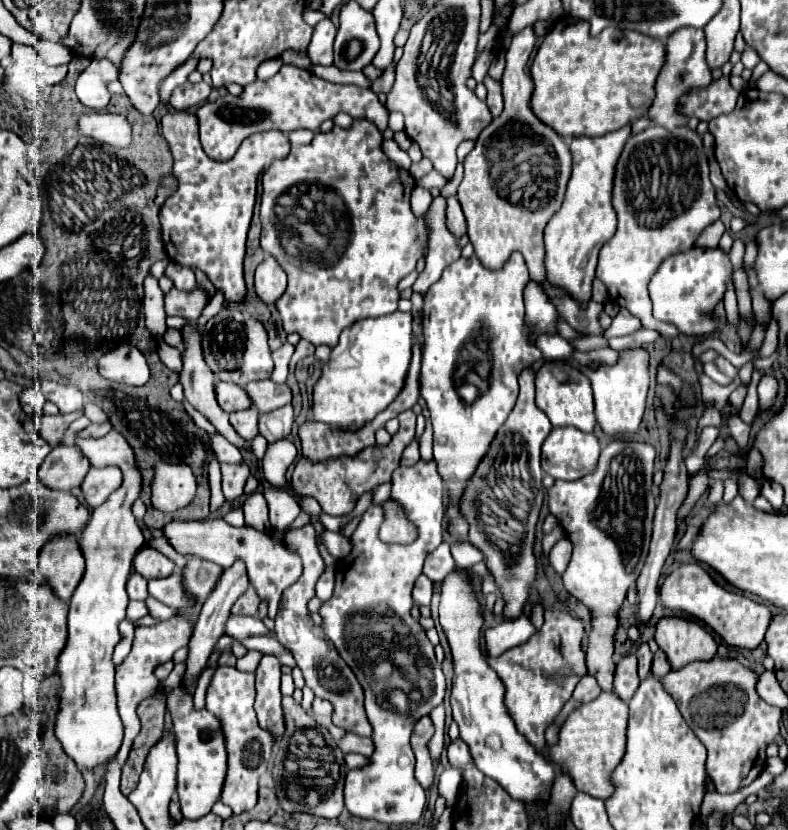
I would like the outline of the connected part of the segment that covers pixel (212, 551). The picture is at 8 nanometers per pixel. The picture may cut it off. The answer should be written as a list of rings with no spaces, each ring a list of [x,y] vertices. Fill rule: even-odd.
[[[206,518],[196,522],[180,522],[172,520],[166,526],[162,526],[162,534],[168,540],[168,544],[182,556],[198,556],[202,560],[210,560],[214,564],[220,564],[222,568],[228,568],[236,558],[242,558],[248,568],[250,584],[256,588],[262,600],[268,600],[268,616],[274,620],[278,614],[278,602],[282,592],[294,584],[302,572],[302,564],[296,554],[284,548],[282,542],[272,538],[272,532],[258,532],[250,526],[234,528],[226,524],[222,518]]]

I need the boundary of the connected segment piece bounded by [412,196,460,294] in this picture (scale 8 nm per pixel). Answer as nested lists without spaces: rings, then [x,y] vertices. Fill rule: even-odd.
[[[438,196],[432,200],[432,206],[426,212],[426,218],[430,224],[430,236],[428,236],[430,238],[430,250],[426,256],[426,268],[412,286],[420,294],[424,294],[428,290],[428,286],[432,286],[440,278],[440,272],[448,264],[452,264],[454,260],[460,258],[460,250],[456,246],[458,238],[454,238],[446,230],[444,210],[446,210],[446,200],[442,196]]]

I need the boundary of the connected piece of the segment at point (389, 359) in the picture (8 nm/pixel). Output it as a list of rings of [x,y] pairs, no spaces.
[[[392,312],[378,318],[358,320],[346,328],[330,362],[324,366],[320,380],[314,386],[314,416],[316,422],[326,422],[340,428],[358,428],[382,412],[402,390],[412,356],[412,314]]]

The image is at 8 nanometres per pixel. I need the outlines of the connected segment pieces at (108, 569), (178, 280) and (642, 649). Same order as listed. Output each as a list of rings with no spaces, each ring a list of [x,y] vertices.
[[[110,430],[102,438],[74,436],[74,444],[84,456],[104,456],[106,464],[114,464],[124,472],[122,486],[104,502],[104,506],[92,510],[90,520],[82,530],[80,550],[86,558],[86,572],[70,598],[68,640],[56,666],[56,676],[60,678],[60,710],[54,726],[56,738],[78,766],[92,768],[110,760],[122,742],[122,722],[116,712],[112,650],[118,644],[118,624],[126,618],[128,596],[124,586],[132,570],[132,560],[146,540],[130,510],[132,502],[140,496],[140,472],[136,472],[132,448],[124,436]]]
[[[170,262],[168,268],[166,268],[166,276],[174,282],[174,288],[178,290],[186,290],[186,292],[192,292],[198,288],[198,282],[194,278],[194,272],[186,266],[180,266],[176,262]]]
[[[641,640],[638,641],[637,659],[638,675],[642,681],[650,675],[653,660],[653,653],[651,652],[647,642]]]

